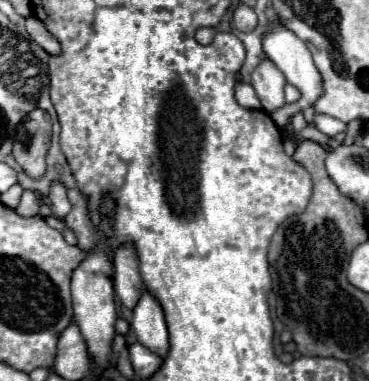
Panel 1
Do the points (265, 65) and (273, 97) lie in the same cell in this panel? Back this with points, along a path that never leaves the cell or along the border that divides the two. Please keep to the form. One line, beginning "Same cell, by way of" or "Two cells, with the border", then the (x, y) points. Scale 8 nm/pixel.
Same cell, by way of (271, 81)

